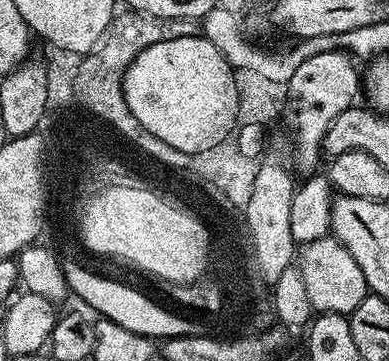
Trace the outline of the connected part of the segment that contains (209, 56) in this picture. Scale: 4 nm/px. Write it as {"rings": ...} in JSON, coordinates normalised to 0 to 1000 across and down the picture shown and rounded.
{"rings":[[[517,100],[440,108],[396,119],[360,141],[316,208],[314,247],[319,274],[350,330],[398,380],[422,388],[460,418],[514,429],[537,413],[558,413],[604,366],[612,332],[612,255],[602,227],[602,194],[566,147]]]}

